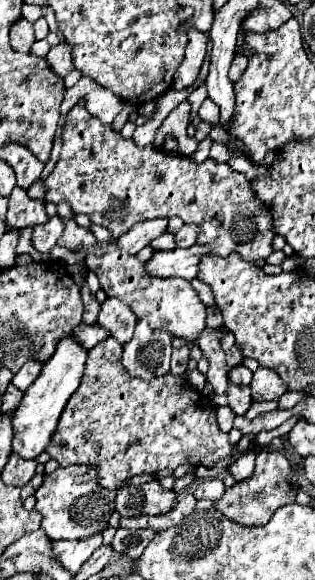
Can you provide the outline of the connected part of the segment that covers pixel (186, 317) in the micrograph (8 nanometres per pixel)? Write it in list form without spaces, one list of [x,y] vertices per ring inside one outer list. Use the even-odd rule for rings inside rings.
[[[99,244],[89,252],[85,264],[91,272],[97,274],[101,288],[107,296],[127,302],[135,312],[137,320],[147,320],[151,328],[167,332],[175,338],[185,340],[189,346],[195,346],[199,336],[205,330],[205,304],[199,300],[195,290],[183,278],[149,278],[143,270],[143,262],[135,256],[119,250],[117,244]]]

